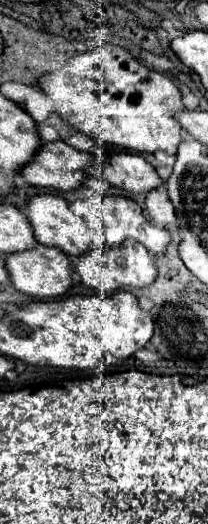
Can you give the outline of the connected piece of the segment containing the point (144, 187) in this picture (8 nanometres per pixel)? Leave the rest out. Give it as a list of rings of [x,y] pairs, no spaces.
[[[110,152],[110,164],[98,168],[100,176],[108,180],[116,188],[124,188],[126,192],[148,192],[162,184],[162,178],[156,174],[154,166],[148,164],[140,154],[132,152]]]

